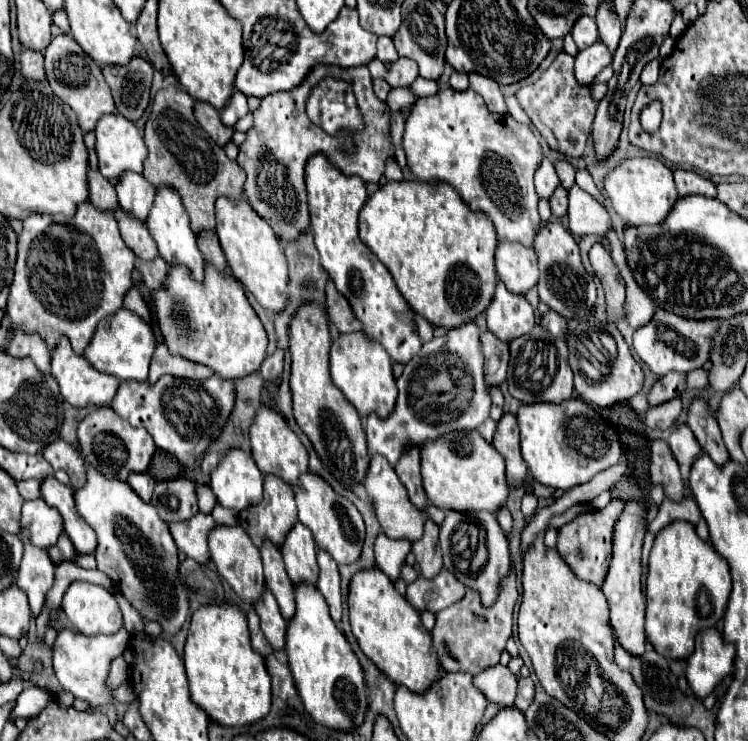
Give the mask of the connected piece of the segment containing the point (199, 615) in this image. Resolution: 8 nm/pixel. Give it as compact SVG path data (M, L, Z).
M222 603L194 611L184 645L184 665L190 699L220 725L248 725L268 715L270 675L264 659L252 651L248 619L236 605Z

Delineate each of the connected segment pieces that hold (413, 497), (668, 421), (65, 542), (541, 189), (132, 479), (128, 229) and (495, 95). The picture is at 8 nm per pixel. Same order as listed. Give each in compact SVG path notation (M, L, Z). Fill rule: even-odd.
M408 449L408 453L402 453L402 457L394 469L396 469L396 475L400 477L402 485L408 489L410 501L418 509L424 509L428 505L428 499L426 499L426 493L420 483L420 449Z
M672 399L658 407L648 407L648 411L644 415L644 425L646 425L646 429L660 429L660 431L670 429L676 423L680 411L682 411L680 399Z
M60 535L60 537L58 537L58 543L56 543L56 545L52 545L52 547L48 547L46 551L48 551L48 557L50 557L54 563L70 561L70 559L76 555L74 545L72 545L72 543L70 543L70 539L68 539L68 537L64 537L64 535Z
M542 159L542 161L540 161L534 179L536 179L536 193L538 193L538 197L546 197L546 199L548 199L548 197L554 193L554 189L560 185L558 175L556 175L556 171L554 171L554 165L552 165L548 159Z
M130 473L128 475L128 483L130 487L148 503L150 497L152 497L152 489L156 485L156 479L148 473Z
M120 207L114 209L114 215L118 219L120 233L128 243L128 247L144 261L154 259L158 255L158 249L156 249L156 243L152 241L152 235L146 229L146 223L140 225L140 221L132 221L132 217L124 217L124 211Z
M470 73L470 87L484 97L486 105L490 111L494 113L506 113L506 103L504 103L504 95L500 93L500 87L496 85L496 81L480 75L480 73Z

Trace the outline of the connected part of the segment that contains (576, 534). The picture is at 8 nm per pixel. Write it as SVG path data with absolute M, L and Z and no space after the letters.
M612 499L604 509L580 513L574 521L560 527L560 537L558 537L558 547L556 549L580 579L584 579L588 583L594 583L594 585L600 585L604 581L604 577L608 573L608 561L612 559L614 523L620 517L622 509L624 509L624 501L622 499Z

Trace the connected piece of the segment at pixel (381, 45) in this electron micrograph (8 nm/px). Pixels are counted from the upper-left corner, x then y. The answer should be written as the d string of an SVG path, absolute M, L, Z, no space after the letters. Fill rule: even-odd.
M378 37L378 55L376 55L380 61L390 61L394 63L398 59L398 53L396 53L396 47L392 43L392 37Z

